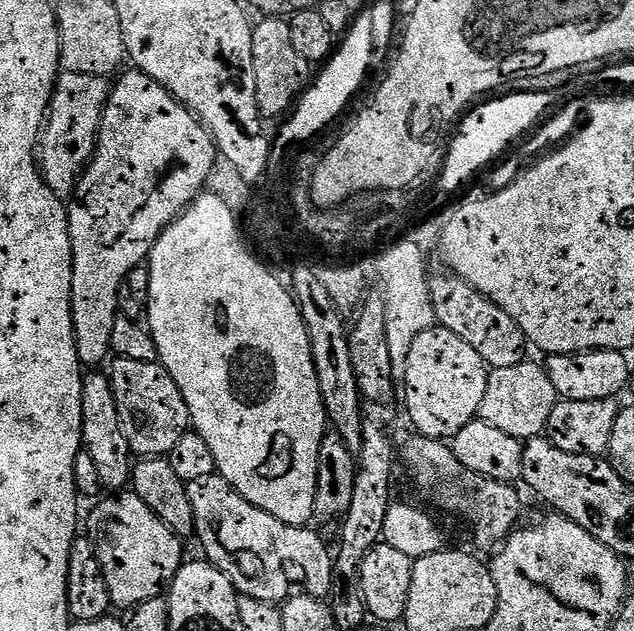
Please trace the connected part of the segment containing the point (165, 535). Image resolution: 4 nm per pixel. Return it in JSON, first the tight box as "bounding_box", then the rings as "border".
{"bounding_box":[94,489,182,609],"border":[[[126,489],[115,499],[106,499],[94,511],[94,551],[97,566],[100,568],[100,578],[104,584],[105,594],[110,594],[110,599],[116,606],[121,609],[129,609],[141,603],[143,600],[151,598],[155,594],[158,582],[167,576],[166,562],[173,555],[178,555],[182,551],[182,547],[178,544],[176,533],[167,526],[156,513],[152,513],[152,509],[148,509],[148,505],[144,505],[144,501],[140,501],[140,497],[134,494],[133,490]]]}

